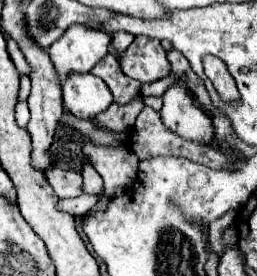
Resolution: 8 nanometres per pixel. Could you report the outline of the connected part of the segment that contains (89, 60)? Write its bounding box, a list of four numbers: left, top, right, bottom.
[48,25,112,79]

